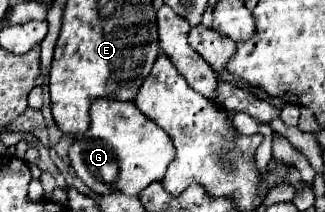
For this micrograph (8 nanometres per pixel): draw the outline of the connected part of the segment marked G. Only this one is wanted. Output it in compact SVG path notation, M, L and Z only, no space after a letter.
M96 99L90 109L90 119L92 121L88 131L76 137L70 147L72 169L90 191L94 191L96 195L108 195L114 191L120 191L124 195L140 195L140 191L144 191L150 183L164 179L166 169L172 163L172 157L176 155L172 139L168 137L168 133L164 133L164 129L154 125L154 121L148 121L148 117L144 117L144 113L140 113L140 109L136 109L134 103Z

